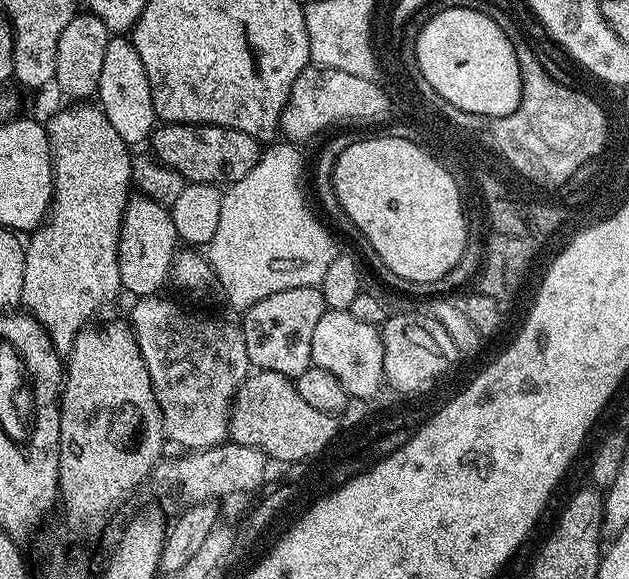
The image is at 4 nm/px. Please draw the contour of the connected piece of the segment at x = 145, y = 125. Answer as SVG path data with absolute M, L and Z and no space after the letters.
M111 38L108 49L104 49L104 66L100 68L96 99L108 121L112 121L112 129L120 133L127 145L145 144L149 140L156 126L152 89L148 85L148 73L144 73L144 61L140 61L140 53L136 53L129 38Z

